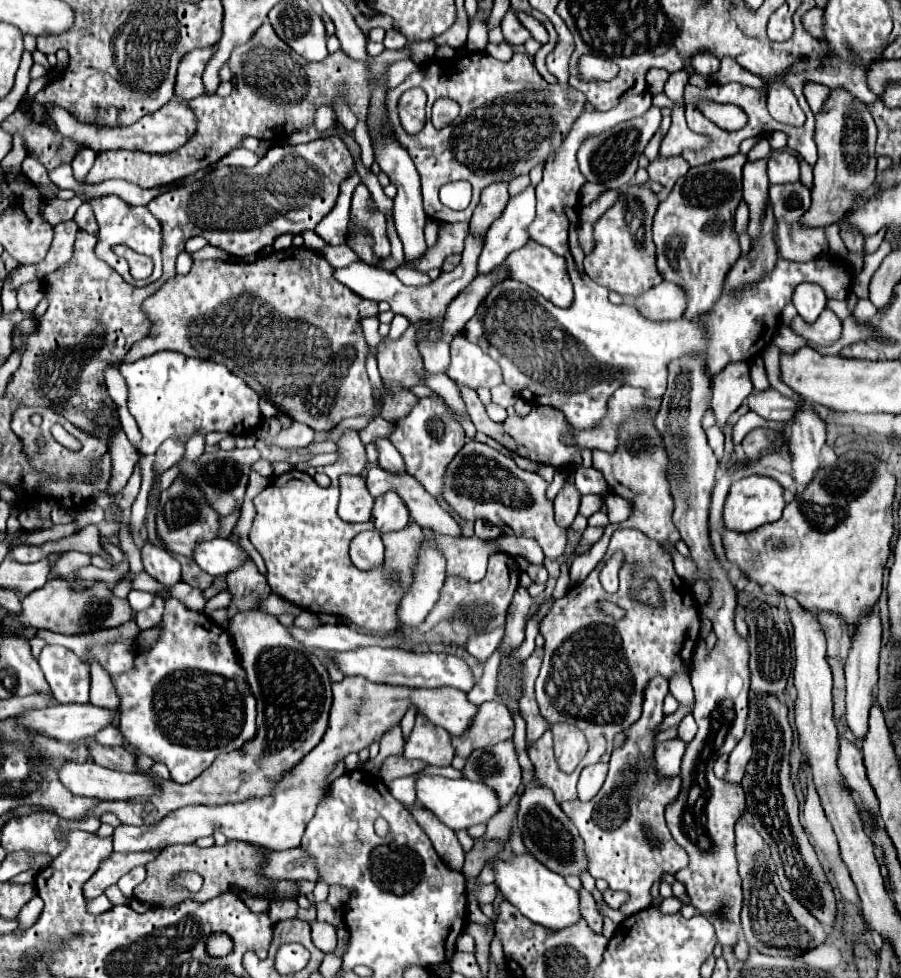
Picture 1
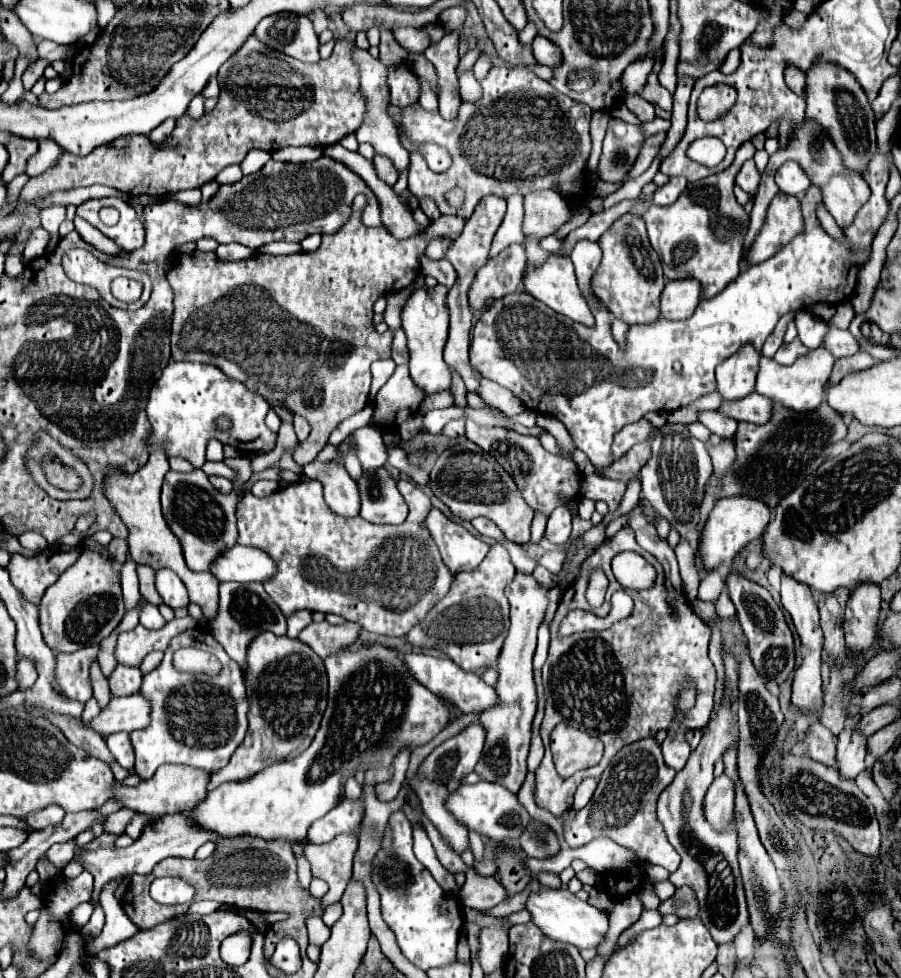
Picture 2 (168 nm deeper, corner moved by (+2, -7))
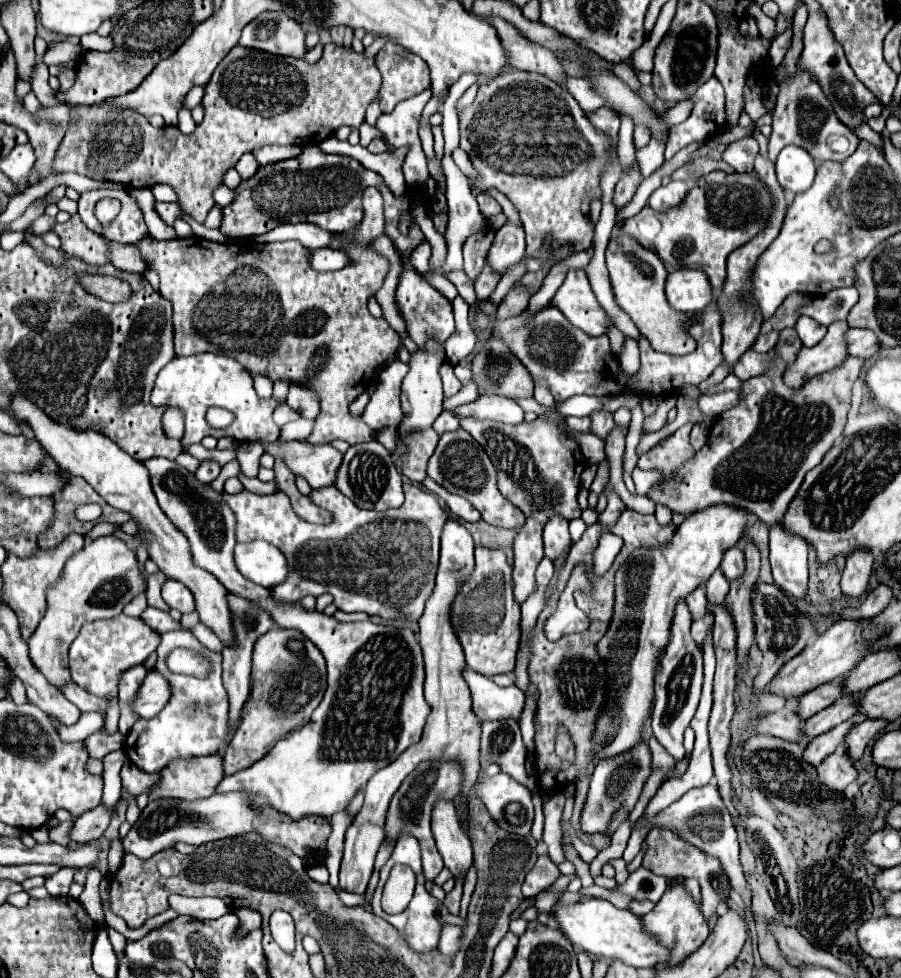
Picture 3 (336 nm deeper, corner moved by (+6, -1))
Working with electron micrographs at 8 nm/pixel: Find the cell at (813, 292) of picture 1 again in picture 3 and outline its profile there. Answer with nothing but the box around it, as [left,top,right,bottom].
[795,316,827,348]

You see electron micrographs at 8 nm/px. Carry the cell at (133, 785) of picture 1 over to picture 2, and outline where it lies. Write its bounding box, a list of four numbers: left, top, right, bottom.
[111,766,209,818]

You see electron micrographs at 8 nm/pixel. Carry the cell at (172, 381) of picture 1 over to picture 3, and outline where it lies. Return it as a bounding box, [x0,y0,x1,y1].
[151,352,281,450]

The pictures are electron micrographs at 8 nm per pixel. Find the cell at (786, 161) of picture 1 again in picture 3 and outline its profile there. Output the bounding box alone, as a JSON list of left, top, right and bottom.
[777,146,815,192]

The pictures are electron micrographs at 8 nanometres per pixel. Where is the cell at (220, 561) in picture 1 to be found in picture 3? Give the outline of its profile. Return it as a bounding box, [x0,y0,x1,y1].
[235,540,289,588]

